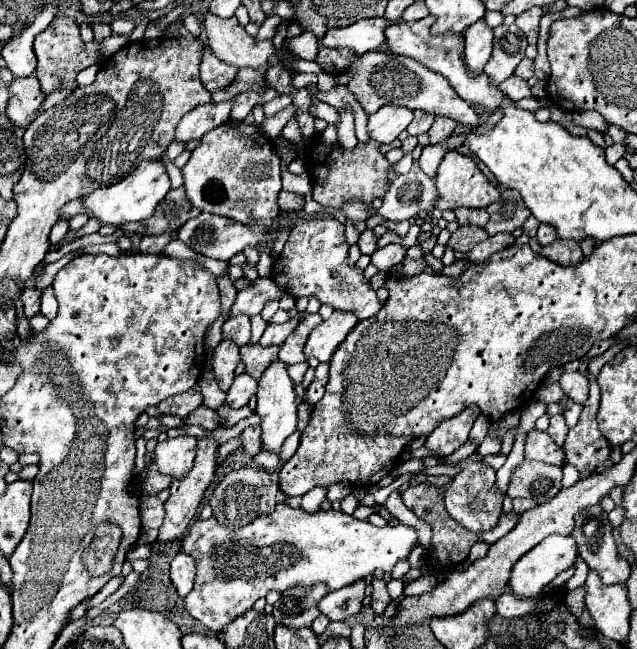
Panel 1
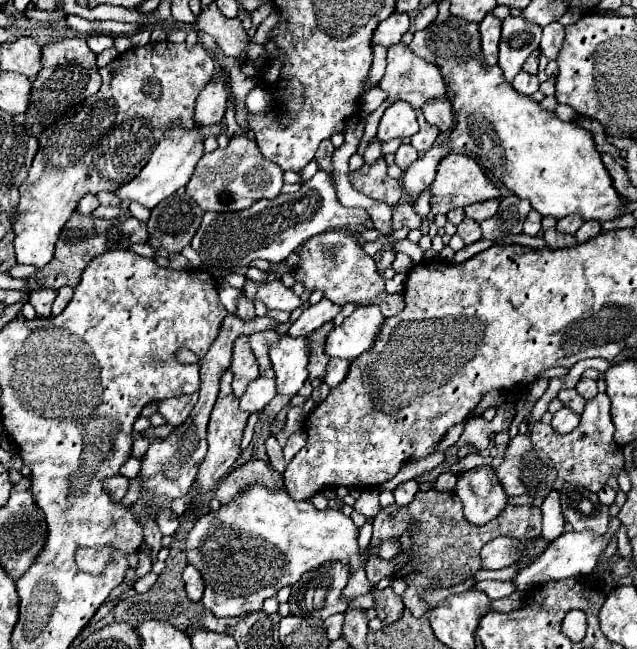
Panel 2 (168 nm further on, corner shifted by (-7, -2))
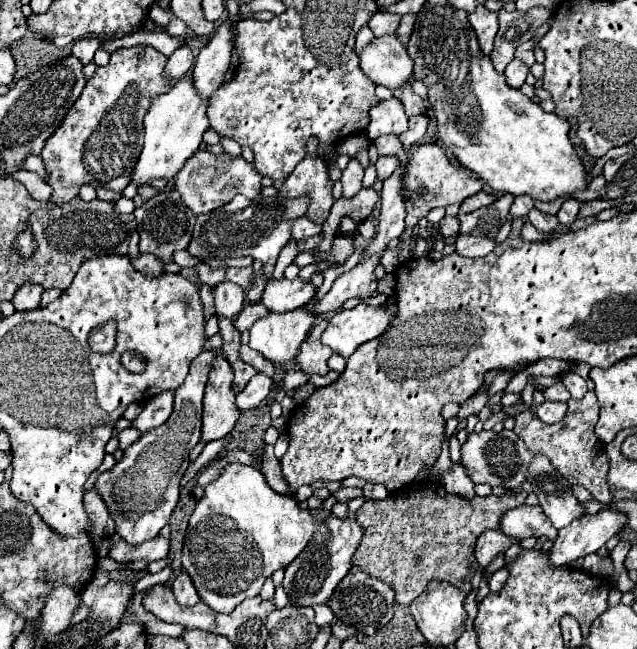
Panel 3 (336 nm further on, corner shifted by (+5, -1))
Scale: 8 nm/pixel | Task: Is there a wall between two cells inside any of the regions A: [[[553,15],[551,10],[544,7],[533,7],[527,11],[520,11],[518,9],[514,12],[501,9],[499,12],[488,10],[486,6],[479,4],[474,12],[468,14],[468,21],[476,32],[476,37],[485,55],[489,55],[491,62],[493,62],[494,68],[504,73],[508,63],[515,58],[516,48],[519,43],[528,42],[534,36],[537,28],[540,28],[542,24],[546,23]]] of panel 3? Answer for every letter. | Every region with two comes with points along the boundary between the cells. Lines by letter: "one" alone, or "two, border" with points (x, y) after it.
A: two, border (497, 12), (498, 28), (490, 54)

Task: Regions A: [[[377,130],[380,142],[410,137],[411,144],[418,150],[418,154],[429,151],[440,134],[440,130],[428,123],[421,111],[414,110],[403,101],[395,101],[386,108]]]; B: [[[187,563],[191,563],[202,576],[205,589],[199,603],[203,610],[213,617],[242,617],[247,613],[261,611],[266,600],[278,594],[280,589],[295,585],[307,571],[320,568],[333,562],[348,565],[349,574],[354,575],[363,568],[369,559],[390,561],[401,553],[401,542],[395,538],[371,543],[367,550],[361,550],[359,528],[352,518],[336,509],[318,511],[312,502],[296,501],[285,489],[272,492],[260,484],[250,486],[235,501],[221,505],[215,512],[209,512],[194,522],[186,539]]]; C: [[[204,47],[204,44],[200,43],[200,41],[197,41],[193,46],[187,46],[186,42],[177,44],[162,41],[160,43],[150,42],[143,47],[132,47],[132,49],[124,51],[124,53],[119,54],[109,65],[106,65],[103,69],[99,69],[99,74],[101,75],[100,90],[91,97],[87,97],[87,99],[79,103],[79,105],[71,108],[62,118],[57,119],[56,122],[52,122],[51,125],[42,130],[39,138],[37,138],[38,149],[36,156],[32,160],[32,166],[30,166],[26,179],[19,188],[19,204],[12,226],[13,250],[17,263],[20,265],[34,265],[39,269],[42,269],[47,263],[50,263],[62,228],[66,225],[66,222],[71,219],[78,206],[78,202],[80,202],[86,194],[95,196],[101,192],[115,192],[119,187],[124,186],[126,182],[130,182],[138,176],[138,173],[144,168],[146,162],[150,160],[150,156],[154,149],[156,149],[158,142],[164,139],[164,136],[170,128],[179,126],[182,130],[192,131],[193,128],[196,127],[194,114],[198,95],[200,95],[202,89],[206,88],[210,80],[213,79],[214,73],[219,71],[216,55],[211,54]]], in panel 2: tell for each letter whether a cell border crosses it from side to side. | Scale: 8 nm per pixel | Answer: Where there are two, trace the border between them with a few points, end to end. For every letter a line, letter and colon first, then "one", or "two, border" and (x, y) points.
A: two, border (418, 111), (418, 129), (411, 138)
B: one
C: one

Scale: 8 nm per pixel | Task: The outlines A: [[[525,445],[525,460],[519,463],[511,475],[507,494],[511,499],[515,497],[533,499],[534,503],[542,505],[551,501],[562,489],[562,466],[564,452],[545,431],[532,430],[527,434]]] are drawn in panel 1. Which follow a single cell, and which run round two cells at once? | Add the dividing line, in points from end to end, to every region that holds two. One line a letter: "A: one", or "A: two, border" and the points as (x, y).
A: two, border (525, 459), (540, 460), (561, 467)

